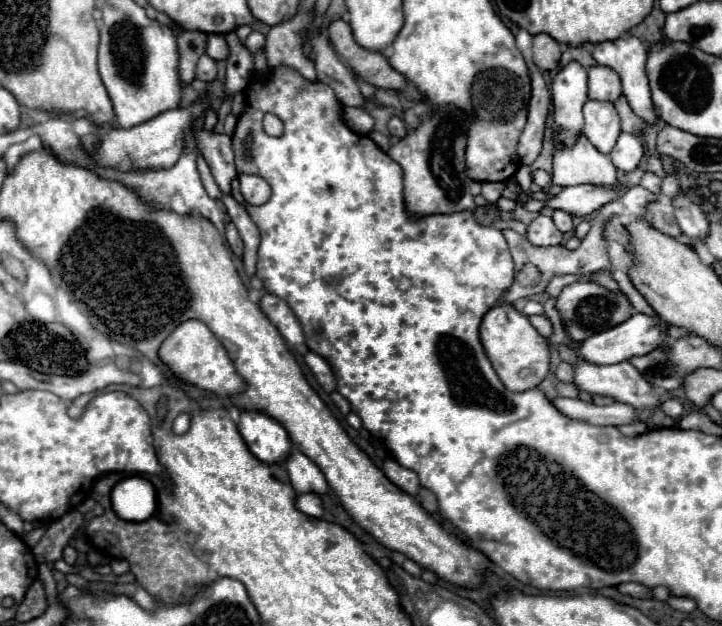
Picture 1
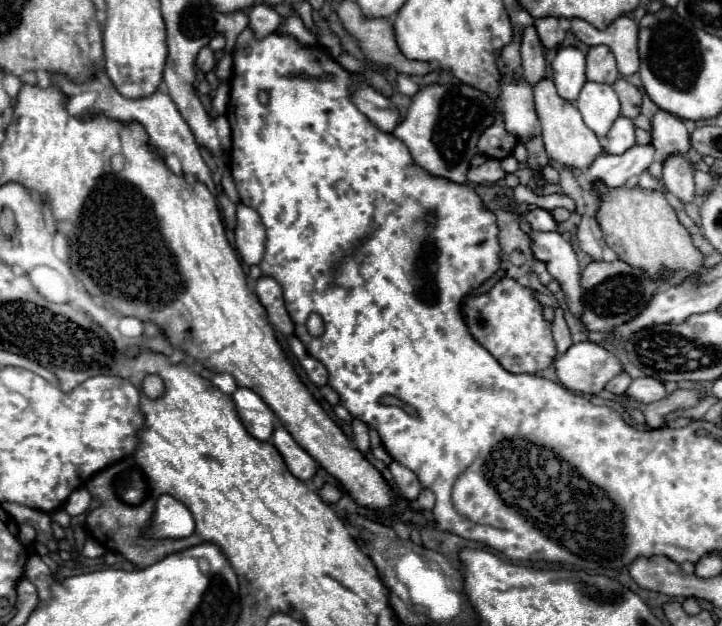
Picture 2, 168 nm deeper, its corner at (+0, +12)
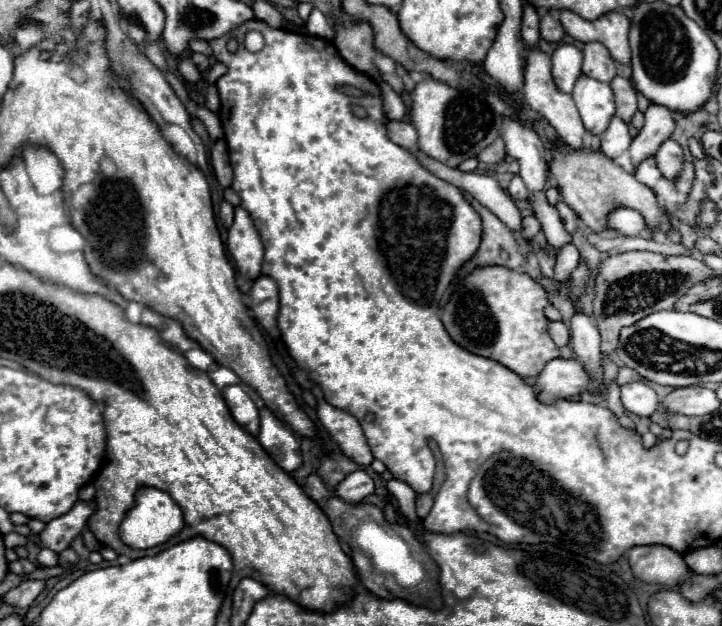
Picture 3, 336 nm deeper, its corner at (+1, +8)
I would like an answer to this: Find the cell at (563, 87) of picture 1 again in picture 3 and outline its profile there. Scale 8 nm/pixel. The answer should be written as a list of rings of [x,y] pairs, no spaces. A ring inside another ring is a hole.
[[[560,44],[552,54],[552,78],[562,92],[572,92],[582,74],[582,52],[574,44]]]

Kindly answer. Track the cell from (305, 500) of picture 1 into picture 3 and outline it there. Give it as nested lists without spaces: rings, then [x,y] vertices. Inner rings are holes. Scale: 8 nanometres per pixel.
[[[362,468],[348,474],[336,488],[336,496],[340,496],[346,502],[360,502],[372,492],[374,492],[374,480]]]

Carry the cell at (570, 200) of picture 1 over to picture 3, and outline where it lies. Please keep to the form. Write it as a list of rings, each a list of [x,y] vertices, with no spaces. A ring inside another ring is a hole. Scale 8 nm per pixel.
[[[650,104],[644,112],[644,126],[632,140],[632,162],[638,166],[644,158],[654,156],[660,144],[674,132],[674,112],[660,104]]]

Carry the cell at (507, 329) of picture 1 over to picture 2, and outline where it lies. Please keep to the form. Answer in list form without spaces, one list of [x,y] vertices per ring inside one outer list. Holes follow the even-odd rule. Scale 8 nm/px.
[[[511,278],[499,280],[487,294],[469,296],[463,304],[463,316],[473,338],[511,374],[537,374],[557,356],[551,324],[543,318],[541,310],[543,306],[533,298],[533,290],[523,288]]]

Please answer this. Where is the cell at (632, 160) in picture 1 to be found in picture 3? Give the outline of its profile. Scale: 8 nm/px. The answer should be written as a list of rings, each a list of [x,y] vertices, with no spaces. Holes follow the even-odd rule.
[[[612,116],[606,132],[600,136],[602,144],[600,150],[608,156],[608,158],[618,158],[624,150],[628,150],[632,138],[628,134],[628,126],[624,120],[620,120],[618,116]]]

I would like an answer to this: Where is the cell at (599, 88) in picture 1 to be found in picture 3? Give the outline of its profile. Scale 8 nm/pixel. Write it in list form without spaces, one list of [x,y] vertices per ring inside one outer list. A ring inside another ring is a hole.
[[[600,42],[584,44],[584,62],[582,72],[590,78],[596,78],[600,82],[610,82],[616,76],[616,62],[612,60],[608,48]]]

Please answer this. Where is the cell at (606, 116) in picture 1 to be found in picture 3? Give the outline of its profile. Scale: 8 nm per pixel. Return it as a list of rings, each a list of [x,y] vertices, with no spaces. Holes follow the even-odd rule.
[[[582,74],[576,80],[572,98],[586,130],[596,136],[602,134],[608,128],[610,118],[614,116],[614,94],[610,84]]]

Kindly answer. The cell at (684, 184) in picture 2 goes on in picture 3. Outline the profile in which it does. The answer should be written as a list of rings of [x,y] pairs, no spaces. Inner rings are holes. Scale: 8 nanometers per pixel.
[[[668,138],[662,142],[662,146],[658,148],[656,152],[656,162],[658,162],[658,170],[666,176],[666,178],[676,178],[680,168],[682,168],[682,162],[684,162],[684,154],[682,154],[682,148],[676,140]]]

